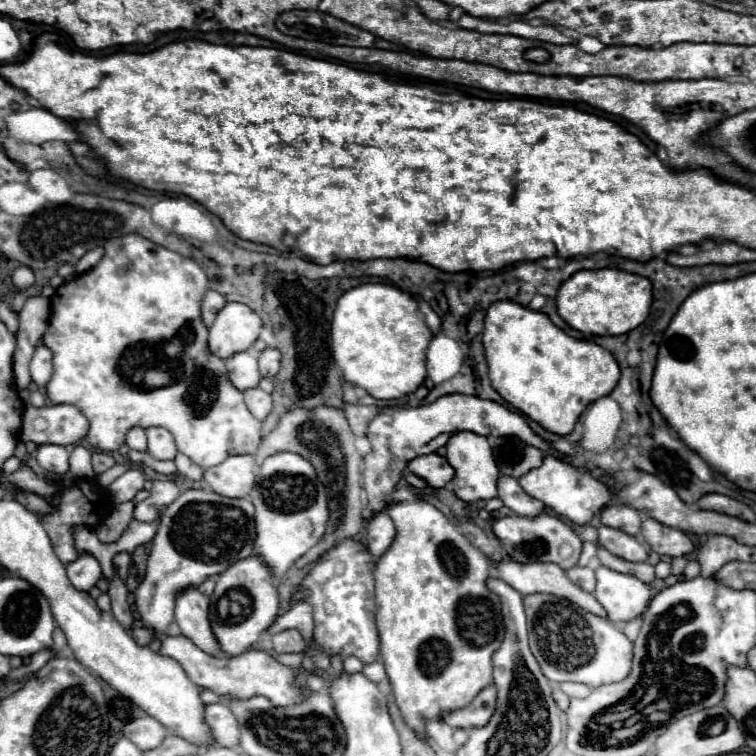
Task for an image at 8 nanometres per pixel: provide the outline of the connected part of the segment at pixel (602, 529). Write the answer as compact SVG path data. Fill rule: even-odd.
M600 525L598 527L598 543L604 545L610 553L626 559L626 561L646 561L648 559L648 547L640 543L636 537L626 535L624 531Z

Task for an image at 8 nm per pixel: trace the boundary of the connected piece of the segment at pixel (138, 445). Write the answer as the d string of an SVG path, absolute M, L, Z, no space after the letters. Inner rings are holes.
M134 427L128 431L126 435L126 445L130 449L138 449L138 451L146 451L146 433L142 427Z

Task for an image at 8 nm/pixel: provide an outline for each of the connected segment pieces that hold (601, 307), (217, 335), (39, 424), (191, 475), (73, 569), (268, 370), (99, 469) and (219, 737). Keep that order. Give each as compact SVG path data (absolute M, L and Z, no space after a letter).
M620 269L578 271L564 281L556 295L560 317L584 335L624 335L636 329L648 315L652 303L652 283L646 277Z
M226 303L212 323L210 351L220 359L228 359L234 353L246 351L254 345L262 329L262 319L244 303Z
M28 405L22 417L20 439L32 441L36 445L74 445L86 437L86 431L88 419L74 405Z
M178 453L174 461L176 461L176 467L178 467L178 473L182 473L184 477L188 477L188 479L192 479L192 481L200 481L200 479L202 479L202 475L204 475L202 467L198 467L196 463L192 463L186 455Z
M82 555L80 559L72 561L66 565L66 573L70 583L78 589L78 591L90 591L98 581L100 581L100 563L96 561L94 555Z
M264 349L260 353L260 373L262 377L274 377L280 369L280 351L278 349Z
M94 453L92 455L92 467L94 467L94 475L102 475L104 471L108 471L114 465L114 457L106 455L106 453Z
M212 703L204 707L204 719L214 735L214 741L222 747L238 747L240 727L228 705L224 703Z

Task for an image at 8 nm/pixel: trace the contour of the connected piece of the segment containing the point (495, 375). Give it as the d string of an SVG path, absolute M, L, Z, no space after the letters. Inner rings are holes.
M514 301L490 305L484 320L482 344L488 361L488 377L500 397L556 435L570 435L582 411L592 401L608 395L620 379L620 367L610 351L566 335L548 315Z

